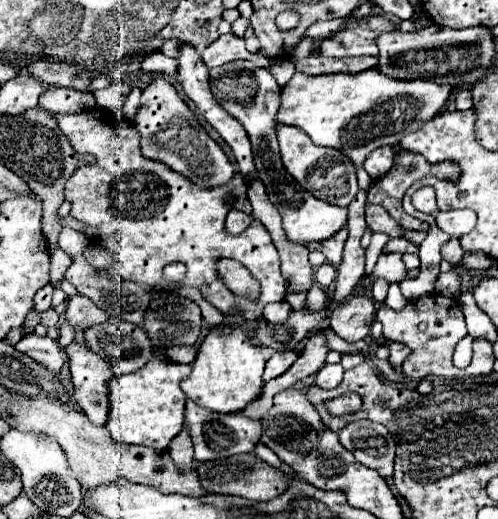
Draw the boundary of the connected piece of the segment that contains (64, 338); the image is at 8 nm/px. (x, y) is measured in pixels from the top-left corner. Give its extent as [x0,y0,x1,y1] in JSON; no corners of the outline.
[59,296,107,348]

